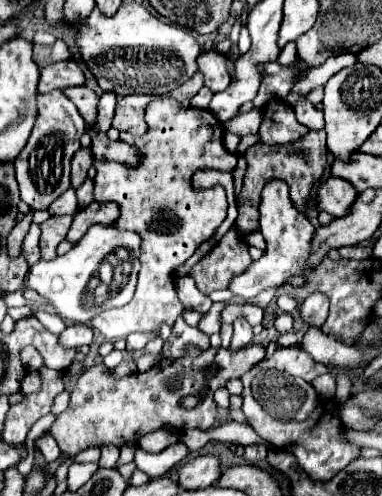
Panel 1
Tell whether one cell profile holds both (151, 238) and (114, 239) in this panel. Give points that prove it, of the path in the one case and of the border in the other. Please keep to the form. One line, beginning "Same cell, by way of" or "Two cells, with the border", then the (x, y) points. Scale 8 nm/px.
Two cells, with the border (95, 317), (105, 310), (122, 308), (132, 300), (141, 267), (139, 262), (141, 237), (133, 231), (116, 229), (116, 226), (113, 225)

